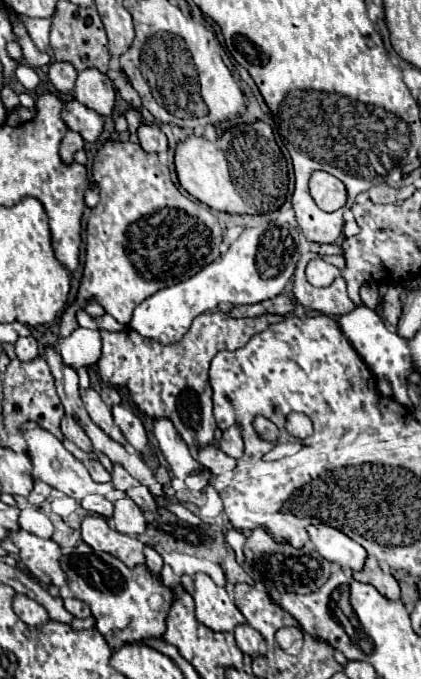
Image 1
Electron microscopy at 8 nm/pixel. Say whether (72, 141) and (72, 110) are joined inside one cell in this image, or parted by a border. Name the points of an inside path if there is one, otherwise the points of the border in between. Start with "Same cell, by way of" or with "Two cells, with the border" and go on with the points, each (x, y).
Two cells, with the border (68, 130), (78, 131), (81, 134), (81, 137), (83, 137), (83, 139), (87, 142), (88, 145)

